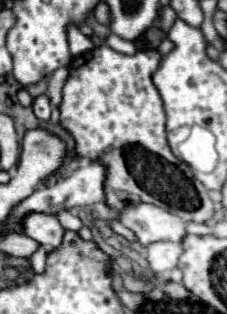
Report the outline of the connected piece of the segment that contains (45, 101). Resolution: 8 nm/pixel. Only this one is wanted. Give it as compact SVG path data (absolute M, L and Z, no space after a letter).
M41 94L35 98L33 102L33 110L35 110L35 116L39 120L49 120L51 116L51 102L49 102L49 96L47 94Z

